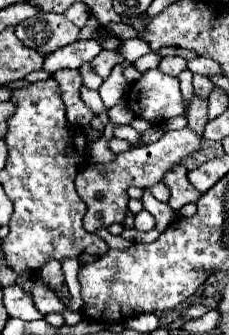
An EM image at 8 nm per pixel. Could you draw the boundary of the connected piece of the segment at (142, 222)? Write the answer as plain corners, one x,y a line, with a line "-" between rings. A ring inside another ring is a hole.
143,209
135,216
134,227
139,231
150,231
156,227
156,219
148,211

